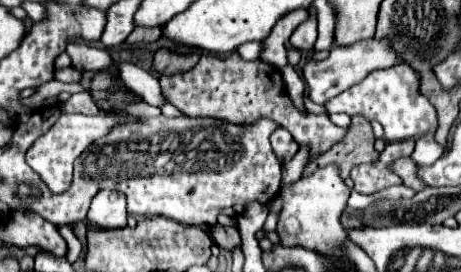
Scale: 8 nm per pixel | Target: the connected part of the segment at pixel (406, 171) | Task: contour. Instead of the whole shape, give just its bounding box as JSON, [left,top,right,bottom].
[393,157,426,192]

